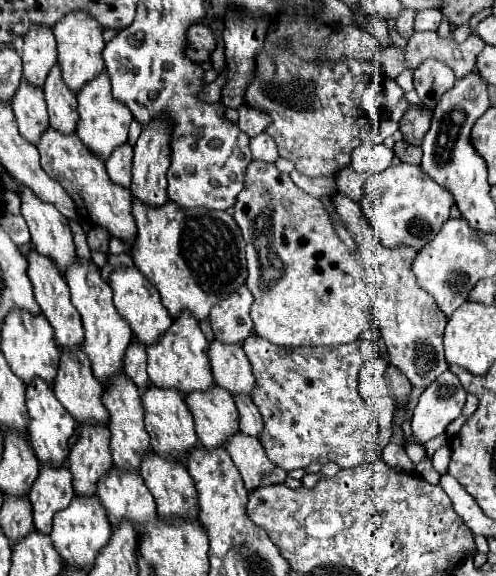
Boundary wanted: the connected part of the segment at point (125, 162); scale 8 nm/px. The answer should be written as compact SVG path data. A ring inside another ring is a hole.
M122 143L108 157L106 171L108 171L108 175L110 175L110 179L114 183L130 187L130 183L132 183L132 173L130 173L130 169L132 169L132 155L134 155L132 145L130 143Z

